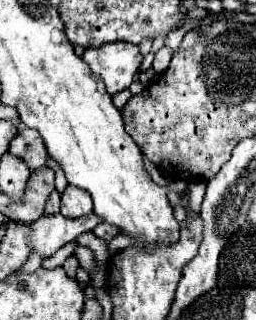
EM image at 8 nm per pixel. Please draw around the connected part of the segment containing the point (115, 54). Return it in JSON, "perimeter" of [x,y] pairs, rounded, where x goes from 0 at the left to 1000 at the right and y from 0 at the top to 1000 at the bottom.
{"perimeter":[[[406,134],[398,147],[344,147],[320,184],[375,234],[398,241],[430,297],[508,272],[555,191],[539,141],[516,134]]]}

